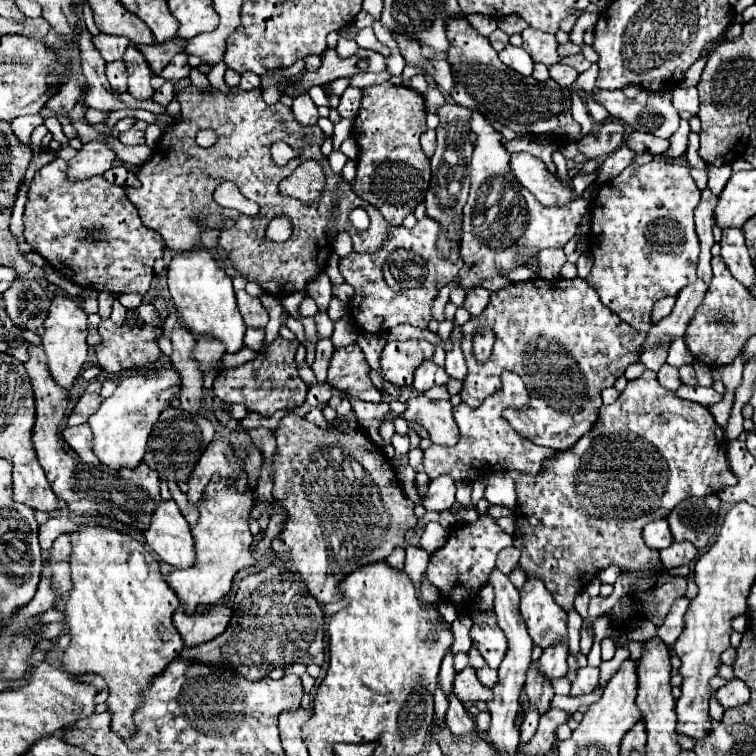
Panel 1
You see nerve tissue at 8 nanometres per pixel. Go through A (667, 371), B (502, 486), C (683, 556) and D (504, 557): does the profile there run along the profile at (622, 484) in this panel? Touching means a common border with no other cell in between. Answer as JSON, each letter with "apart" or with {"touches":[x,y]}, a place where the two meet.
{"A":{"touches":[662,385]},"B":{"touches":[516,495]},"C":{"touches":[660,560]},"D":{"touches":[519,551]}}

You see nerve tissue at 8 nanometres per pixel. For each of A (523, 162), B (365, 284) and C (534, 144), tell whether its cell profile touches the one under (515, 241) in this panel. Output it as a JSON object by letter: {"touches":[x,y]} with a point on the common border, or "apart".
{"A":{"touches":[531,192]},"B":{"touches":[450,281]},"C":{"touches":[506,147]}}

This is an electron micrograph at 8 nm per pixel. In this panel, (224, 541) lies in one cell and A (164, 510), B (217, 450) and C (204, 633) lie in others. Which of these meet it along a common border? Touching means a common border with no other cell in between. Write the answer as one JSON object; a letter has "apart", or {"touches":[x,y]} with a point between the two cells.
{"A":{"touches":[194,550]},"B":{"touches":[203,493]},"C":{"touches":[187,613]}}

